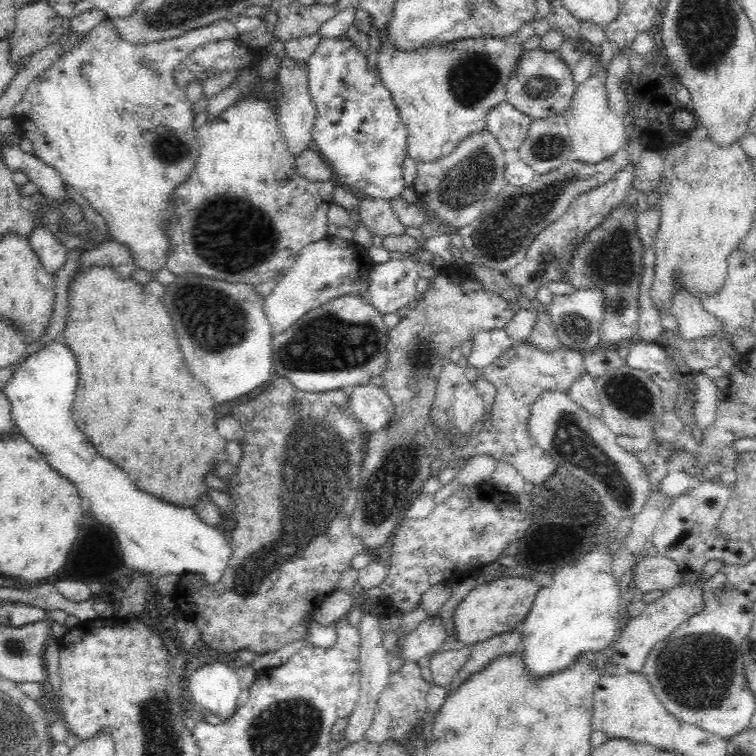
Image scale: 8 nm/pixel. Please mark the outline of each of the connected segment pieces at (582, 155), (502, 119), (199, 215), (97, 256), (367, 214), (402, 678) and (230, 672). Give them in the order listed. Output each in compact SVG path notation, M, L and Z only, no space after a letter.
M590 76L585 81L575 84L571 104L562 112L566 119L571 139L571 158L596 164L619 152L626 142L624 119L612 108L608 100L608 91L604 82L597 76Z
M508 101L496 104L486 114L487 129L496 137L504 151L515 150L528 134L531 118L516 110Z
M247 95L198 126L199 148L190 176L172 190L174 216L166 220L168 258L165 267L173 274L193 272L228 282L247 282L260 296L268 296L294 264L306 244L325 238L326 212L332 204L335 181L308 180L296 170L295 156L284 145L277 114L270 101Z
M114 238L83 251L79 258L79 270L86 270L92 266L109 266L122 278L130 278L139 268L131 250Z
M358 194L356 210L362 224L368 228L373 237L404 233L405 226L392 211L390 201L386 199Z
M404 663L398 672L389 676L388 684L380 693L372 724L365 730L363 738L378 746L387 740L402 742L406 732L418 729L418 722L422 714L429 710L425 699L428 690L429 684L422 679L418 664Z
M220 661L195 664L194 673L188 679L188 698L192 698L197 706L206 713L221 715L222 720L228 720L228 717L234 714L236 708L236 699L241 691L241 684L236 666L225 664Z

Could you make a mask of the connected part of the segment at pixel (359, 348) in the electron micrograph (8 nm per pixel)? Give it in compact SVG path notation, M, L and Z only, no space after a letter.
M362 291L350 292L312 308L285 332L274 335L271 342L273 368L276 374L292 380L292 385L298 390L306 392L326 392L366 384L369 378L379 376L389 362L386 360L388 332L389 327L382 321L382 313L373 307L368 297Z

